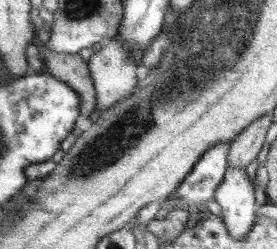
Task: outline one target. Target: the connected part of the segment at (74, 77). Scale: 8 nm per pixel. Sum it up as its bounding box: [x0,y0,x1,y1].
[38,41,96,116]

